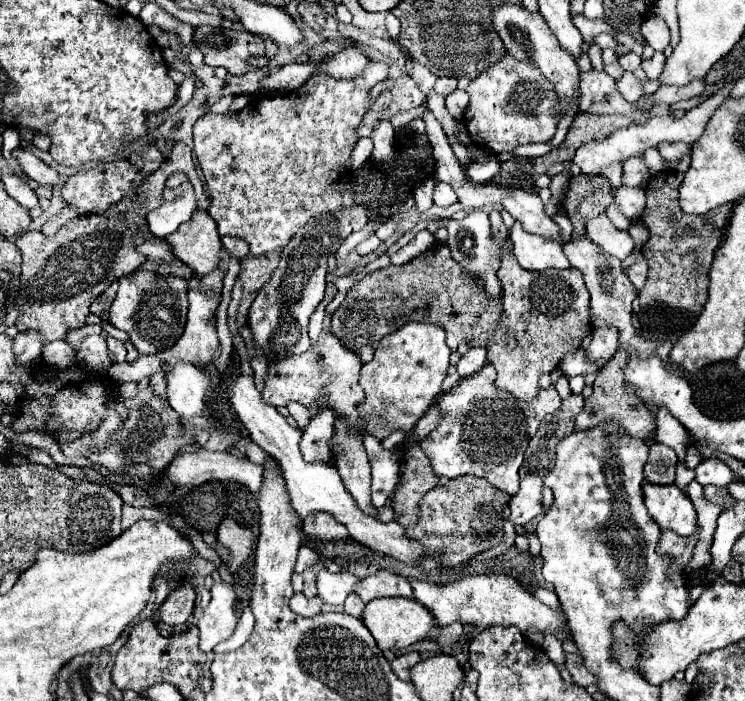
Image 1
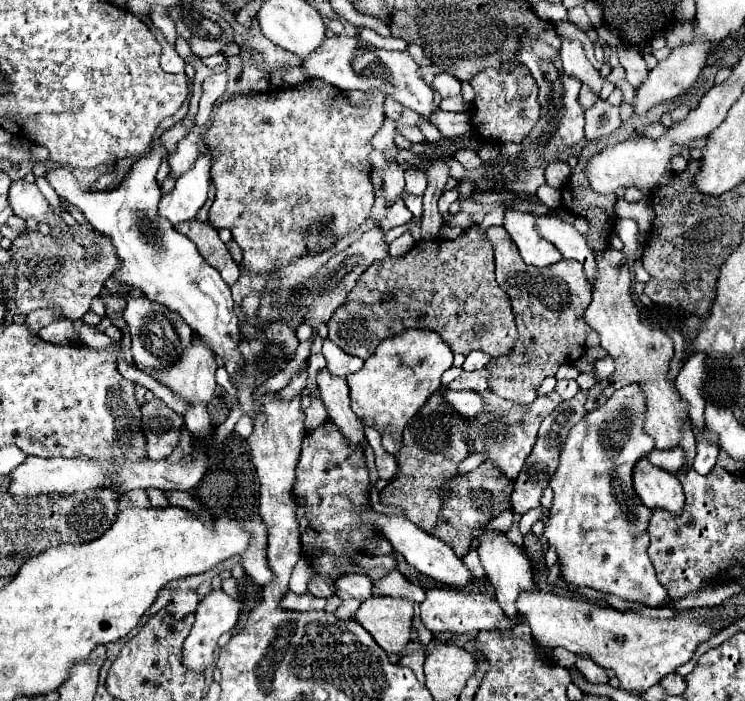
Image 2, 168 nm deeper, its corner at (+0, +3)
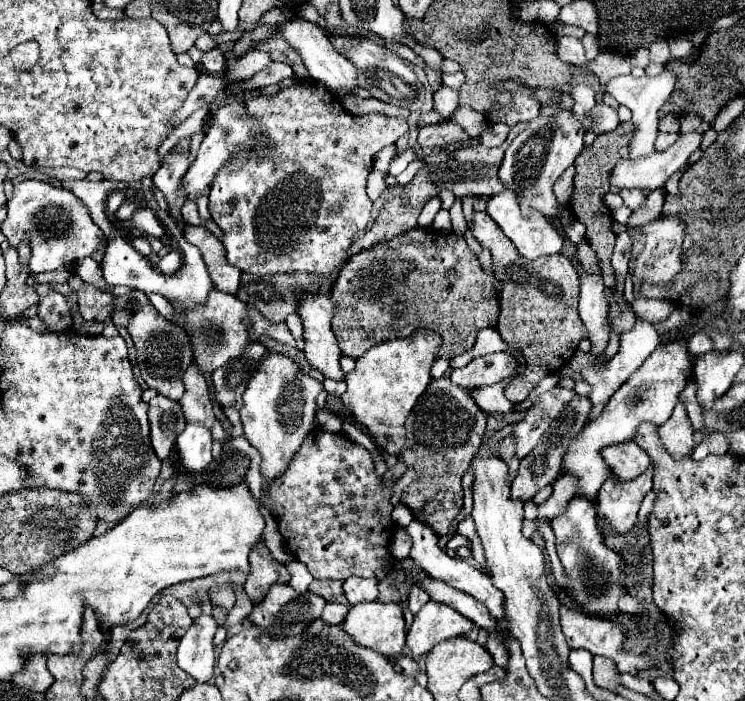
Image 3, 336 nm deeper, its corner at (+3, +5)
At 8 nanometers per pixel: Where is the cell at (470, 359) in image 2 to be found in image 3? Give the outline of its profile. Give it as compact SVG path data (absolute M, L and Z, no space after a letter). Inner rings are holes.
M489 327L489 329L481 329L477 335L477 343L471 351L453 357L451 359L451 369L455 367L463 367L467 361L473 361L477 355L489 355L489 353L497 353L497 351L507 351L509 345L501 339L501 335L497 333L497 329Z

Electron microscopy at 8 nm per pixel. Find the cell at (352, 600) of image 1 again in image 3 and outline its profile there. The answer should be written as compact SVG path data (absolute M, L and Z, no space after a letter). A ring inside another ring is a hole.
M327 603L321 615L321 621L327 625L341 625L345 615L347 615L347 607L343 603Z

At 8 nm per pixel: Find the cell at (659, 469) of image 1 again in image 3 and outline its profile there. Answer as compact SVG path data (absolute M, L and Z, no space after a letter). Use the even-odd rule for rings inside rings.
M709 433L693 451L693 459L701 461L707 455L715 453L715 455L725 455L729 451L729 441L723 433Z

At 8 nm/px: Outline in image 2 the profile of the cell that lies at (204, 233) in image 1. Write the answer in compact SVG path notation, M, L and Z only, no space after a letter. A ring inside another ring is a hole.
M184 221L180 225L176 225L176 229L184 235L188 235L192 239L192 243L198 247L200 255L214 267L218 269L218 273L222 275L222 279L232 285L234 281L238 281L240 277L240 269L238 265L232 261L230 251L226 249L226 245L220 241L218 231L208 223L208 221Z

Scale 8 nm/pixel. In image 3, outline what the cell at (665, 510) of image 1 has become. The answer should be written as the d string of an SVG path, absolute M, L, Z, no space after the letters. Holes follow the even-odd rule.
M625 441L621 445L609 445L601 451L605 463L613 471L615 477L629 481L639 477L645 467L649 467L651 459L649 455L635 443L635 441Z

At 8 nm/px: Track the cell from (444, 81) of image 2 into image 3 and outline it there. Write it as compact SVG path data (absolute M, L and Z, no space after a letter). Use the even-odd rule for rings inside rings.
M439 87L433 95L433 111L437 111L443 119L449 119L453 115L453 111L459 105L459 93L449 89L449 87Z

